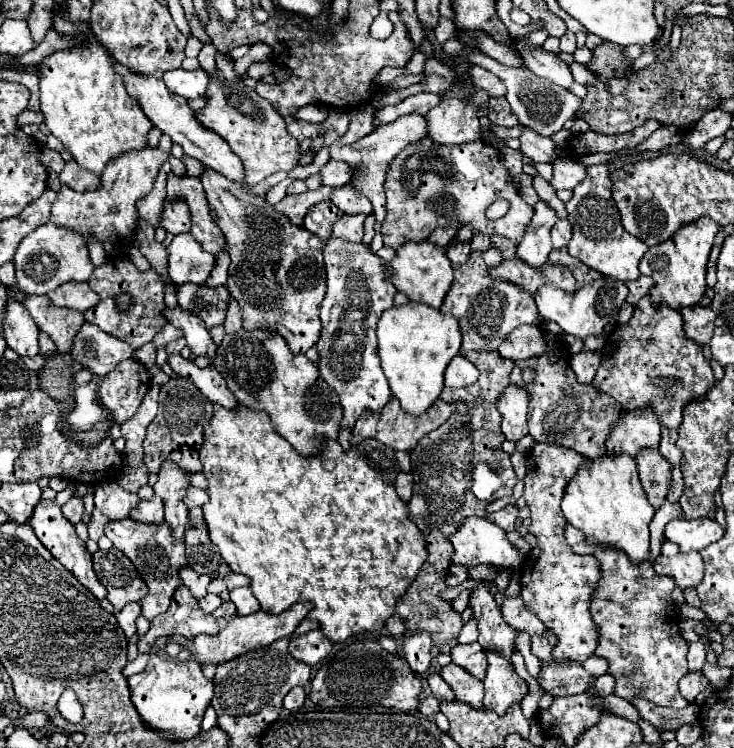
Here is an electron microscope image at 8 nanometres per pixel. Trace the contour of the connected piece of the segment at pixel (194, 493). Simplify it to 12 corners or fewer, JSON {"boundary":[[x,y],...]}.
{"boundary":[[191,487],[185,497],[187,509],[207,503],[207,491]]}

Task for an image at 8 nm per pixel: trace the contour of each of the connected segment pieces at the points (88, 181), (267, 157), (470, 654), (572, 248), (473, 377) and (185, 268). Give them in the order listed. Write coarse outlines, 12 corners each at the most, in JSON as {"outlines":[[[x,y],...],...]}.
{"outlines":[[[67,161],[61,183],[75,191],[95,191],[101,177]],[[217,55],[203,127],[257,185],[297,167],[299,141]],[[479,643],[455,645],[457,663],[473,677],[485,679],[487,659]],[[609,163],[587,167],[565,205],[569,255],[633,281],[647,251],[613,201]],[[461,355],[445,369],[447,387],[467,387],[479,371]],[[179,233],[167,247],[175,285],[205,285],[215,257],[191,233]]]}

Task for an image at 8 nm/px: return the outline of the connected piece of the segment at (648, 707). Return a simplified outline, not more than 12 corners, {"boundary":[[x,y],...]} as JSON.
{"boundary":[[645,699],[629,701],[659,731],[677,731],[699,719],[699,707],[657,707]]}

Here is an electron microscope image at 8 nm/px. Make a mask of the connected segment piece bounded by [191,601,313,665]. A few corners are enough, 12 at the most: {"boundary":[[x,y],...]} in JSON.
{"boundary":[[313,609],[237,615],[217,635],[193,639],[195,657],[225,663],[291,637]]}

